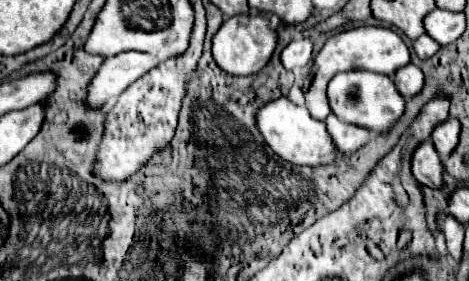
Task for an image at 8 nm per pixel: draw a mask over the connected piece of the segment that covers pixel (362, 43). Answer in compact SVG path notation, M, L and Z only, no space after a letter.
M362 25L362 27L356 27L356 29L336 33L334 37L330 37L326 41L326 45L320 49L320 53L314 59L314 65L312 65L314 79L312 79L312 83L306 91L306 107L308 107L312 117L324 121L330 113L330 105L328 105L328 97L326 97L326 85L336 73L350 71L350 69L360 69L360 71L384 73L384 75L390 77L398 67L404 67L408 63L410 63L410 51L404 45L404 41L392 29Z

